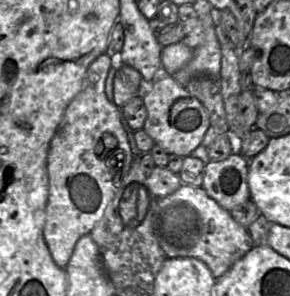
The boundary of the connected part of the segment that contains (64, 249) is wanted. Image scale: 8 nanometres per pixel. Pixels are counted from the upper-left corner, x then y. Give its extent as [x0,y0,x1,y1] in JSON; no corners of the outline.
[43,53,134,269]

